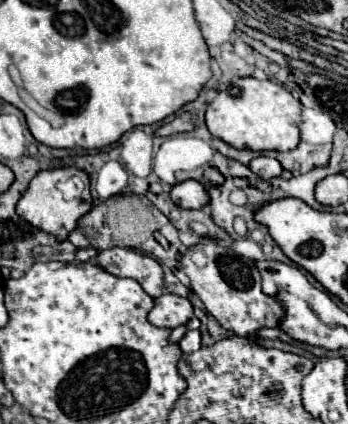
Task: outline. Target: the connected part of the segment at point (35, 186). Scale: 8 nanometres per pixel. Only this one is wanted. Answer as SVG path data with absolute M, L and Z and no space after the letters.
M56 168L56 170L38 172L38 174L32 178L32 182L30 182L28 190L24 192L24 196L22 196L20 202L18 202L18 214L20 214L22 218L26 218L30 224L34 224L36 228L42 228L44 232L54 232L54 236L58 236L58 240L66 240L68 234L76 228L80 216L84 216L84 214L92 208L92 196L90 196L90 188L88 188L88 186L86 186L84 192L82 192L78 198L74 198L74 200L64 200L62 194L60 194L58 188L56 188L58 182L64 182L66 178L76 176L76 174L80 174L82 178L88 178L86 172L76 170L76 168Z

